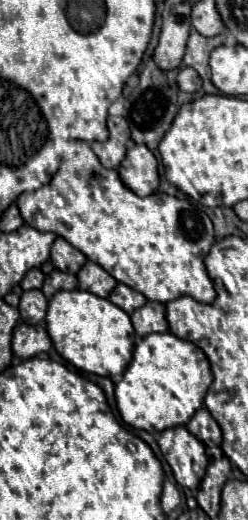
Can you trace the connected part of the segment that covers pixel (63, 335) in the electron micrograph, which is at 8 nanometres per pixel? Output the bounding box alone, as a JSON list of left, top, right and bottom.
[47,289,135,377]

